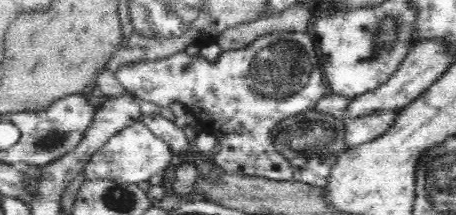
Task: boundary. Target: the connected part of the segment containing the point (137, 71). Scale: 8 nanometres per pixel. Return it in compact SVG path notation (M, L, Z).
M284 31L262 35L243 49L221 51L216 61L207 61L198 51L182 52L176 53L176 57L168 57L168 61L160 61L160 65L128 64L115 76L136 98L166 109L176 101L186 105L186 110L196 113L194 117L201 131L212 135L216 143L221 145L220 151L212 158L223 171L285 183L293 180L294 169L289 160L274 149L269 135L279 121L307 112L308 109L316 109L318 101L328 93L328 85L322 82L324 69L320 69L322 59L318 52L318 45L310 32Z

